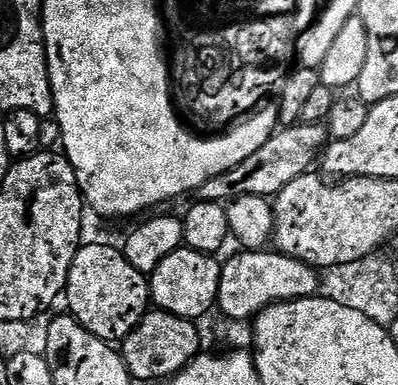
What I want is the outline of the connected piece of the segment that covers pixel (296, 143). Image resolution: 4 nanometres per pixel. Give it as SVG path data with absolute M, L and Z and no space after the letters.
M296 123L278 127L251 158L243 158L239 166L227 170L223 174L215 174L215 178L207 178L203 186L198 188L197 200L206 200L216 204L228 202L240 196L263 196L275 198L283 190L283 186L295 182L295 178L306 175L312 164L318 163L319 157L325 151L327 143L327 128L325 124Z

